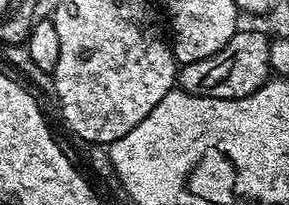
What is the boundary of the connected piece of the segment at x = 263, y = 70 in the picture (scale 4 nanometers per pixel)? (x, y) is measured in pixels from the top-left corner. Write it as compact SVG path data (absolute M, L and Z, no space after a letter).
M243 29L231 36L229 43L221 47L210 59L200 59L195 63L182 66L177 73L177 85L185 93L192 93L194 97L216 97L217 99L237 99L250 93L256 93L261 86L266 85L272 76L273 62L270 59L270 40L268 35L258 33L255 29Z

